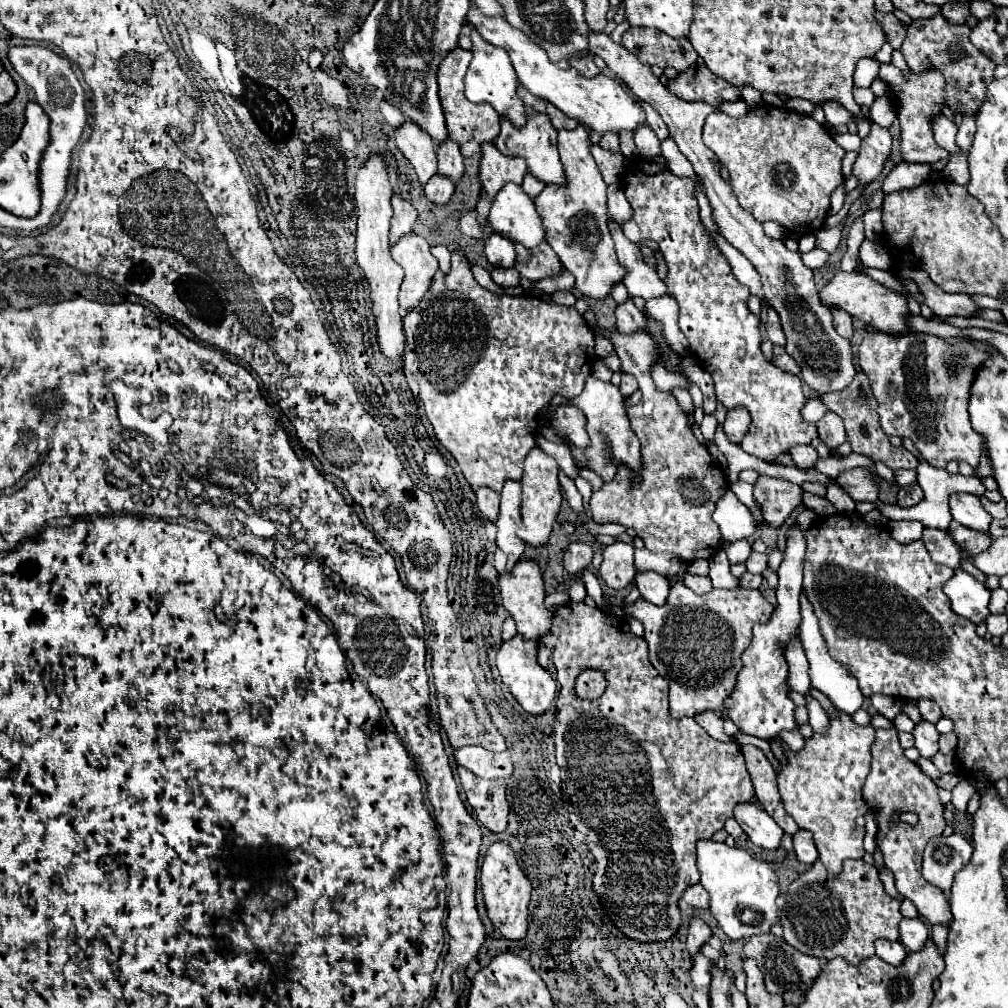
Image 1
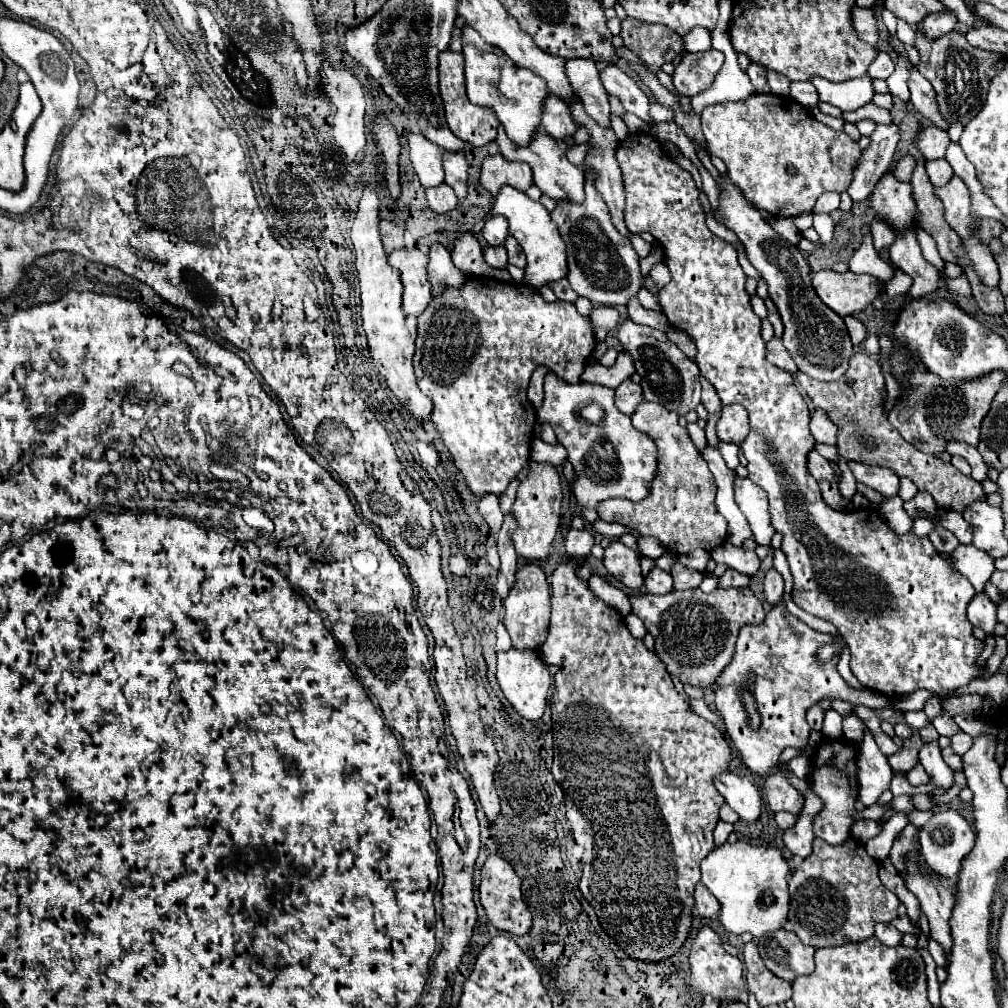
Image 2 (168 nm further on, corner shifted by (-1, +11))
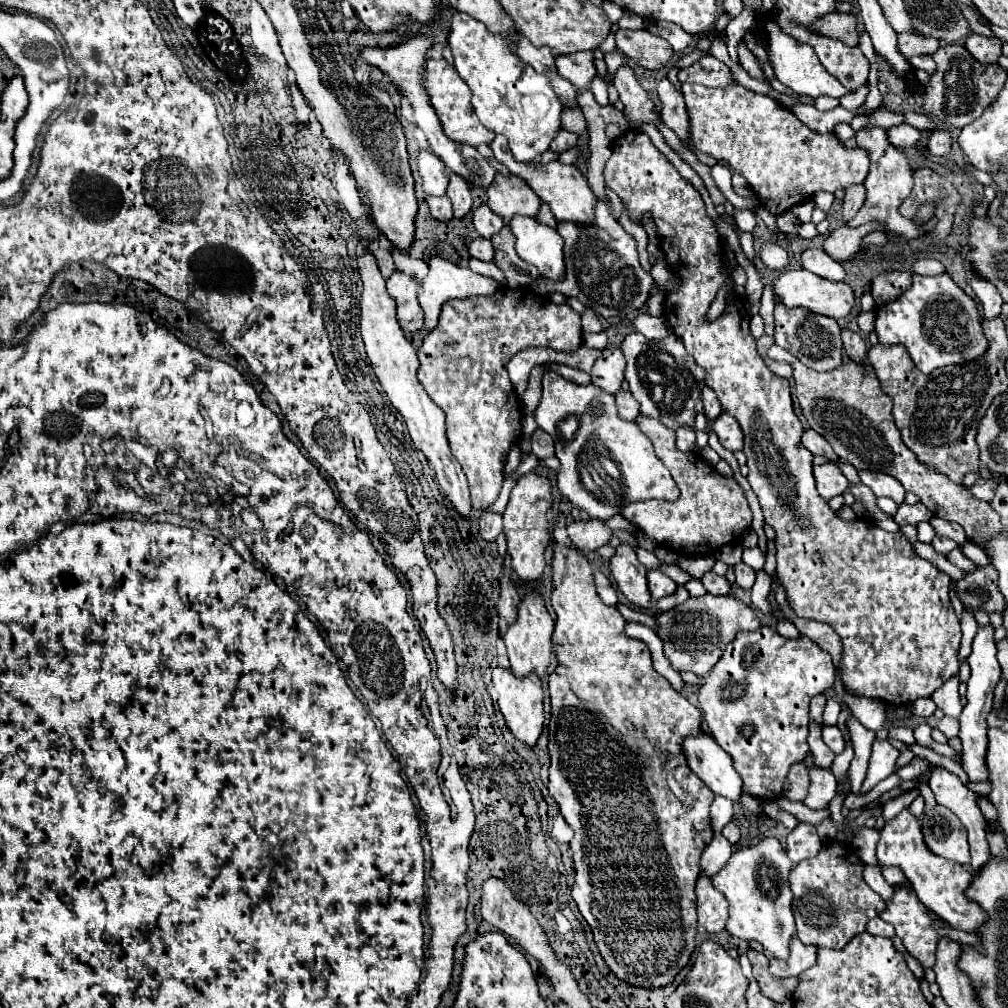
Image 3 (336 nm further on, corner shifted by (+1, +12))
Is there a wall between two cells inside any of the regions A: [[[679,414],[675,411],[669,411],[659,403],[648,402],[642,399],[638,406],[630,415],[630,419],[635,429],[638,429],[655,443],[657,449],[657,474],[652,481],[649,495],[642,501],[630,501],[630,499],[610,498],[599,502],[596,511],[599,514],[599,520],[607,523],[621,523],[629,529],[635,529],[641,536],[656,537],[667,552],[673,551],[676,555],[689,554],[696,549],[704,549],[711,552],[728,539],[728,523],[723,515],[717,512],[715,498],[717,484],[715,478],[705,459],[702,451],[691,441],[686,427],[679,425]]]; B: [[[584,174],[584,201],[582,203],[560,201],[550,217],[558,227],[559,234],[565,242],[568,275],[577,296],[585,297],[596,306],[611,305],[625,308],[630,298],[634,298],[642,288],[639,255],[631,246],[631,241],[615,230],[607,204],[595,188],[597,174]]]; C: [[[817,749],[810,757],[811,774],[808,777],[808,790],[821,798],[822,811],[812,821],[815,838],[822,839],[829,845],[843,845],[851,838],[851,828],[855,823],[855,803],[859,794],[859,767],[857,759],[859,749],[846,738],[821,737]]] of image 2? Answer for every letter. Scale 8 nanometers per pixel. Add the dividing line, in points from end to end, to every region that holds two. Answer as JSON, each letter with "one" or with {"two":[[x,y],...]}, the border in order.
{"A":"one","B":"one","C":"one"}

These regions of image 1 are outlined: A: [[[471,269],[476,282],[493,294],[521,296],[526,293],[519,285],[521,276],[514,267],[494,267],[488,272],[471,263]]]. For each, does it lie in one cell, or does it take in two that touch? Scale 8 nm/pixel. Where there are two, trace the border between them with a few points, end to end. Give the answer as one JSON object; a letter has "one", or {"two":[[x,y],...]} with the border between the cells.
{"A":{"two":[[490,272],[491,278],[500,286],[511,287],[519,285]]}}

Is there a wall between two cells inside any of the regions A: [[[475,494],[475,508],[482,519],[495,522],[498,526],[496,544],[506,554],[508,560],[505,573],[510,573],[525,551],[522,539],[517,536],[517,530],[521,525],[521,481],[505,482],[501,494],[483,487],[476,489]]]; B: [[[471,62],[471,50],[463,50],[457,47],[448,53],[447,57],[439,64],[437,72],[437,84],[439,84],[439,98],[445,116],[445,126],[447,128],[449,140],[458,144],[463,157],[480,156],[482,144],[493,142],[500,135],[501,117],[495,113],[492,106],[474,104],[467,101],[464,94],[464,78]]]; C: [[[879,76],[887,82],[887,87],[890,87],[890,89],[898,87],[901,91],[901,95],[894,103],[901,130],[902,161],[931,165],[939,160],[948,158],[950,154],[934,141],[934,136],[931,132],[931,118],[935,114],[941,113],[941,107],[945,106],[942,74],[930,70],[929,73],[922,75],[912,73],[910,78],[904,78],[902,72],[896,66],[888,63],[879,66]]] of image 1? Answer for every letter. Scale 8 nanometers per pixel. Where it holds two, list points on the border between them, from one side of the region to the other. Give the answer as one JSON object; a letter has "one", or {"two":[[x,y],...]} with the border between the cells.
{"A":{"two":[[499,494],[498,515],[495,522]]},"B":"one","C":"one"}

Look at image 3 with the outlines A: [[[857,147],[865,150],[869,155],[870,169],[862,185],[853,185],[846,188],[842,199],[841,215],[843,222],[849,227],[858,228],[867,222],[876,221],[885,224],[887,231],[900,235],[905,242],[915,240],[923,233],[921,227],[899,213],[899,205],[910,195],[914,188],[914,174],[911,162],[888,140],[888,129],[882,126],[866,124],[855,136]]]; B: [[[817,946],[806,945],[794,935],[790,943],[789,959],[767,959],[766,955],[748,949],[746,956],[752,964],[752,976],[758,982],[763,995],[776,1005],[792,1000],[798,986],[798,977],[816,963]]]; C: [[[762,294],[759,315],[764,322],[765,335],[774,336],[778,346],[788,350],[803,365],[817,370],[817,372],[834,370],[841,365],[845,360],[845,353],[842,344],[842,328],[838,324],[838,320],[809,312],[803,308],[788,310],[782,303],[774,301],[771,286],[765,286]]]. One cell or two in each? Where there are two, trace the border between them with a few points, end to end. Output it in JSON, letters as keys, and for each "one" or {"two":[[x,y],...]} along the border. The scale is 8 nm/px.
{"A":{"two":[[861,185],[865,190],[864,201],[848,223]]},"B":{"two":[[770,959],[768,961],[768,968],[775,975],[780,977],[797,977]]},"C":{"two":[[776,303],[773,308],[774,335]]}}

